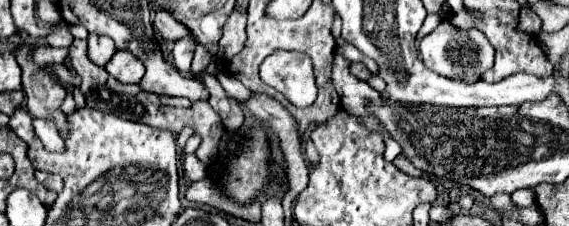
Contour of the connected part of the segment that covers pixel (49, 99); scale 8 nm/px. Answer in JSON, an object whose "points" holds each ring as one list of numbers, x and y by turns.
{"points":[[28,41,26,45,20,45,16,59,22,67,22,83,24,83,24,93,26,93,26,107,28,113,32,117,50,117,52,121,56,121,58,133,62,137,66,137,66,113,62,111,62,101,66,97,66,89,62,85,58,85,48,71,44,71,42,67,34,65,26,55,30,45,34,45,34,41]]}

